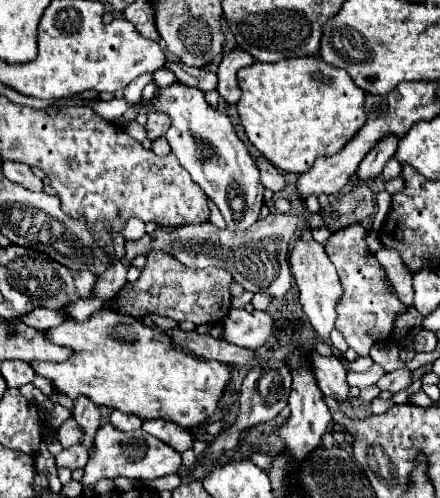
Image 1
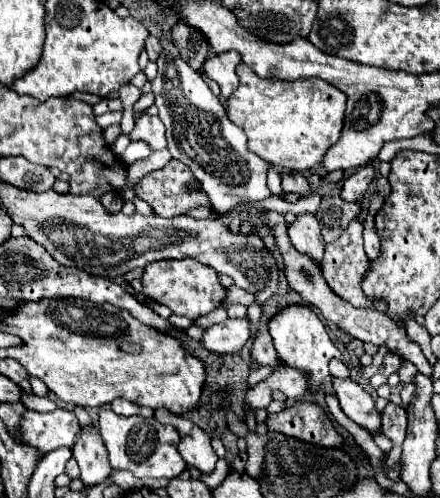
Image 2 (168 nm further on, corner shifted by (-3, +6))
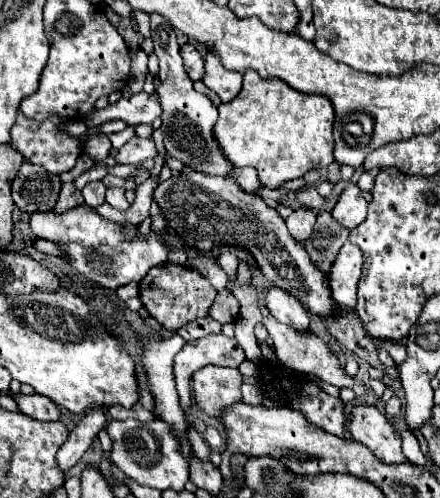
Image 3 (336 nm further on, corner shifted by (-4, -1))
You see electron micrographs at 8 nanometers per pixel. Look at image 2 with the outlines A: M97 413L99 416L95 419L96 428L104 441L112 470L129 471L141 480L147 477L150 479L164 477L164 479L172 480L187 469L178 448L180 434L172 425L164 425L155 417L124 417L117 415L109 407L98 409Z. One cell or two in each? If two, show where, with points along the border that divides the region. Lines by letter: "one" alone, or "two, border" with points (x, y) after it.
A: one

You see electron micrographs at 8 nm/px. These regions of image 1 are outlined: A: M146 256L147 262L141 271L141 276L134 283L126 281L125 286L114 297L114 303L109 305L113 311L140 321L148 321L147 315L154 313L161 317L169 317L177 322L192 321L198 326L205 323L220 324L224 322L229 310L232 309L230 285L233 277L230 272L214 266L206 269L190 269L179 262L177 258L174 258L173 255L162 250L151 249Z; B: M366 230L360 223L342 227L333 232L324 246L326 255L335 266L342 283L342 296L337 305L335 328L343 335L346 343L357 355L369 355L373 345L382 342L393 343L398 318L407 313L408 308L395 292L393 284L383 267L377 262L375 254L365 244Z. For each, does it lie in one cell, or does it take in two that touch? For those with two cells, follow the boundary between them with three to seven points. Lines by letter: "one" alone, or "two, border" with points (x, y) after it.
A: one
B: one

